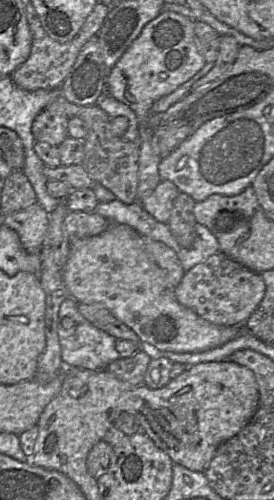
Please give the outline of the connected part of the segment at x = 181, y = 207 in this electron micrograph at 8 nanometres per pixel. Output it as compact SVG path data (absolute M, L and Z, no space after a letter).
M186 193L176 197L167 225L179 246L190 248L195 240L194 206L196 201Z

